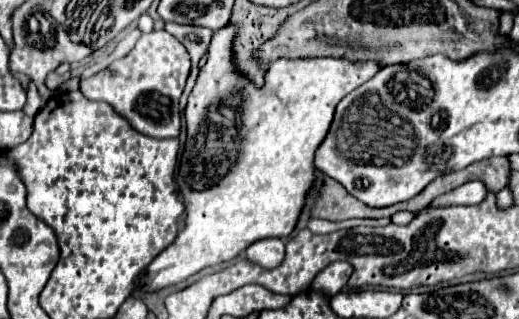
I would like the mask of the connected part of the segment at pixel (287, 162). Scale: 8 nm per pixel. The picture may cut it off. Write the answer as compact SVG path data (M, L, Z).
M229 24L213 34L207 64L201 68L197 84L189 94L185 108L187 144L177 178L183 202L187 204L187 224L173 246L165 248L139 278L139 288L143 290L159 290L189 278L207 266L229 262L255 240L289 236L305 206L305 198L315 186L315 152L329 132L335 106L341 98L365 84L383 68L371 60L351 62L345 58L279 58L275 68L267 72L265 84L257 88L235 68L235 34L235 24Z

